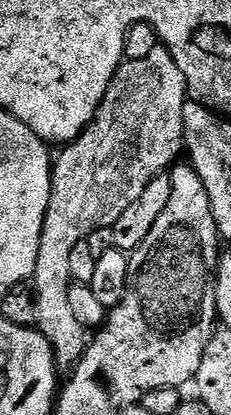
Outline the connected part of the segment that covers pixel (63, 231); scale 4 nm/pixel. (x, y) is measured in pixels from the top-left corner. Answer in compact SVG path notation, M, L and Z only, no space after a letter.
M159 44L156 52L144 56L144 60L126 60L114 73L106 95L94 112L94 118L73 142L63 145L52 162L52 189L48 200L48 212L44 216L44 228L40 236L40 252L36 256L36 268L32 285L36 295L36 326L43 339L55 351L70 350L84 328L72 316L68 308L68 292L72 285L70 257L72 248L84 241L93 230L113 228L120 216L136 198L146 190L158 173L171 169L174 157L180 154L182 109L188 101L184 74L165 46Z

